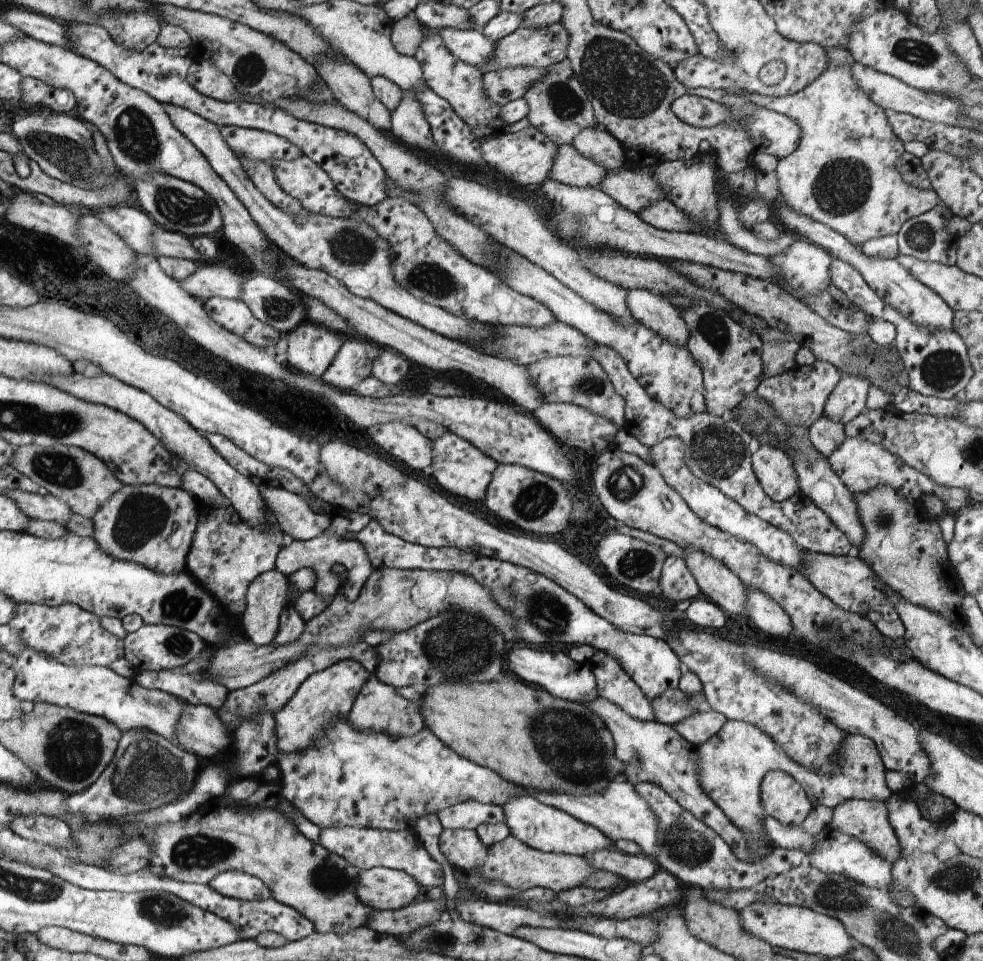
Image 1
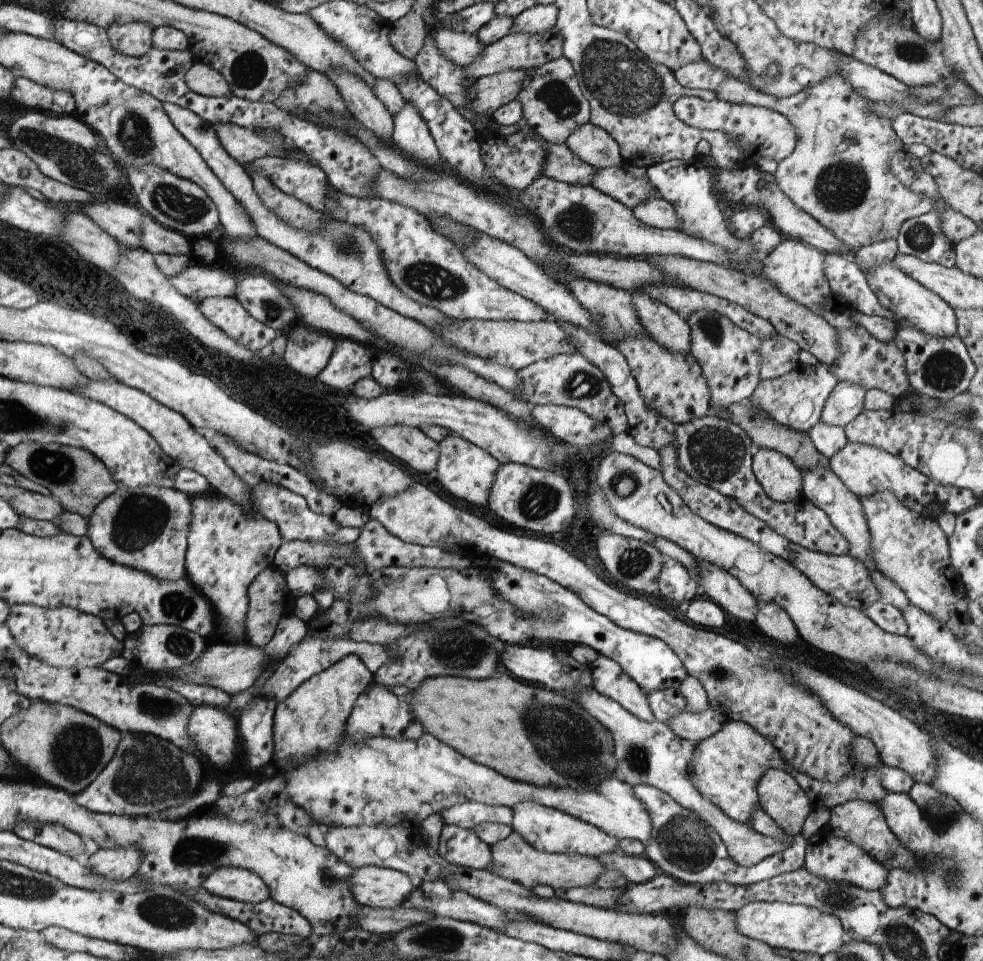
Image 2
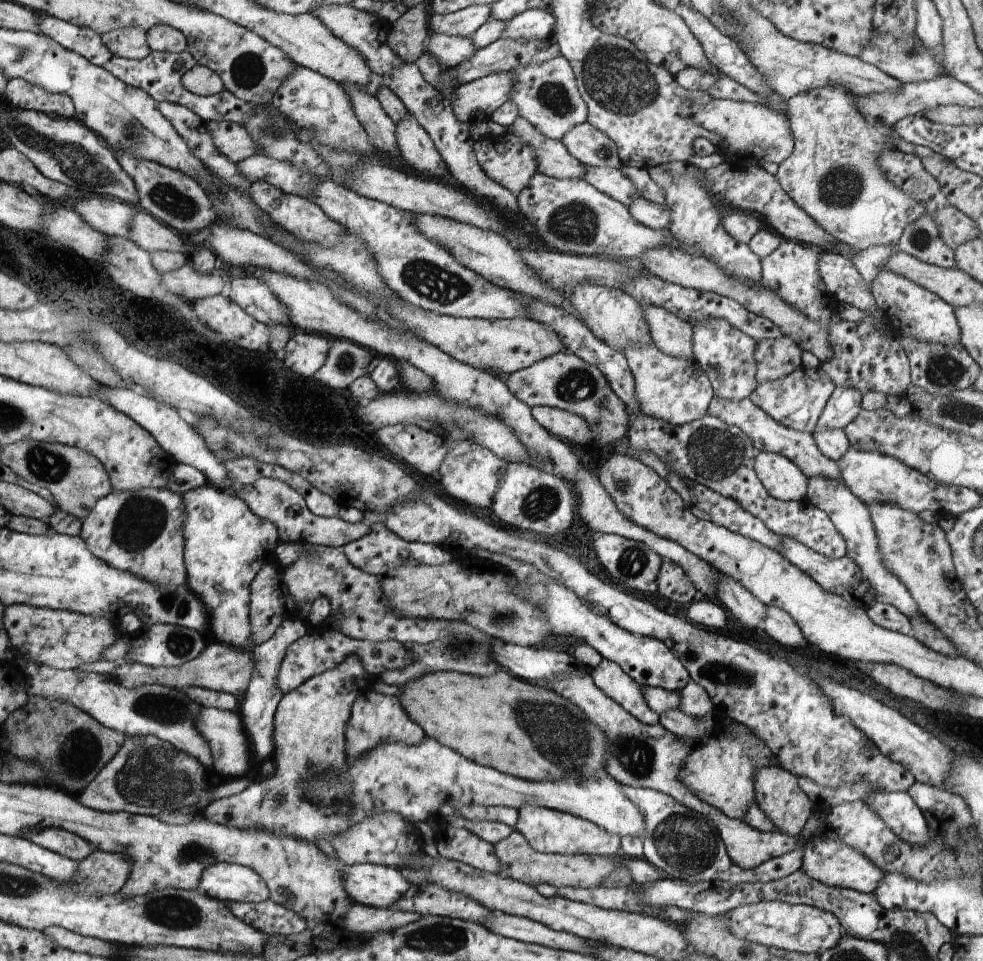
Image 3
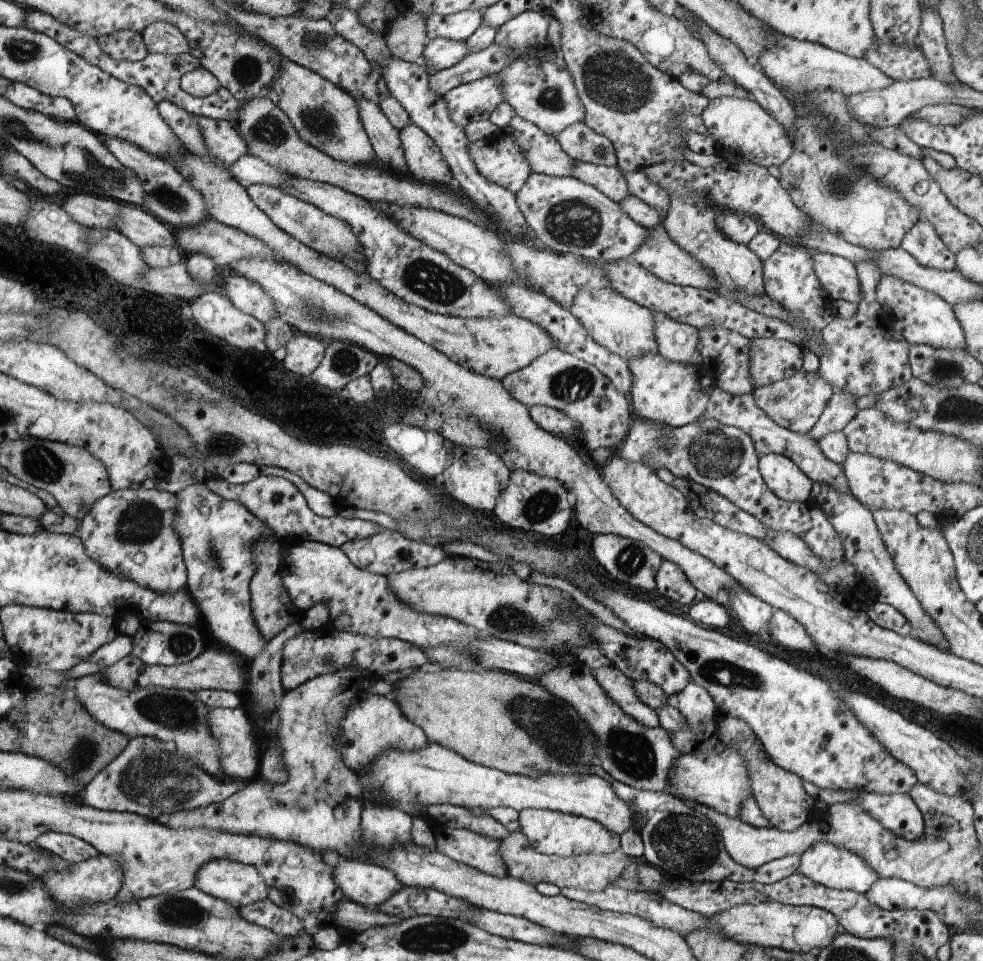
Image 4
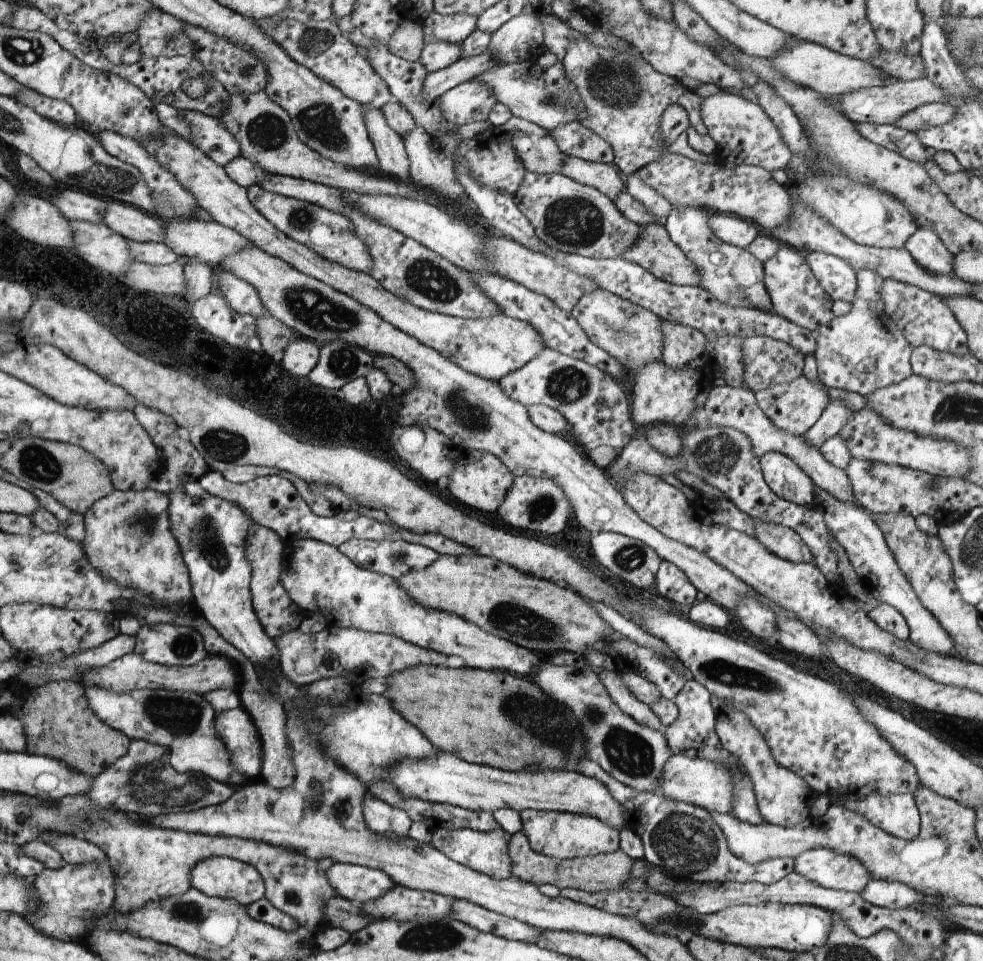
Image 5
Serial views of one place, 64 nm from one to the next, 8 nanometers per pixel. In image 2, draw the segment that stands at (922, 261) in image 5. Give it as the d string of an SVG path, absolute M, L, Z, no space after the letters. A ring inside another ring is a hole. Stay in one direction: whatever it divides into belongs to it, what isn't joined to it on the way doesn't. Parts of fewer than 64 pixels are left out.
M931 209L925 214L903 222L896 238L896 245L899 253L914 256L923 262L940 264L947 268L954 265L954 244L951 244L941 232L937 210Z

